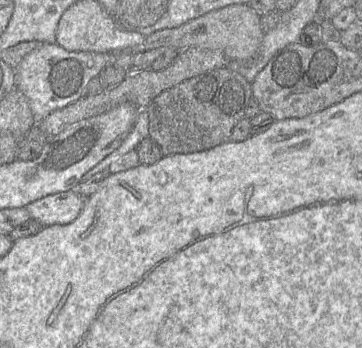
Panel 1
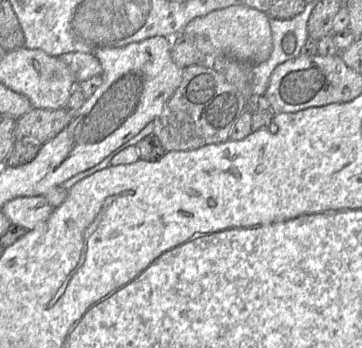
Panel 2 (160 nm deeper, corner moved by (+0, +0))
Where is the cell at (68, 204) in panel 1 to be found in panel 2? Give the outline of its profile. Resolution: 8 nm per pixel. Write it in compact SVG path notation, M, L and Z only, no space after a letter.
M22 196L5 203L1 211L11 224L31 231L46 221L53 209L44 196Z

